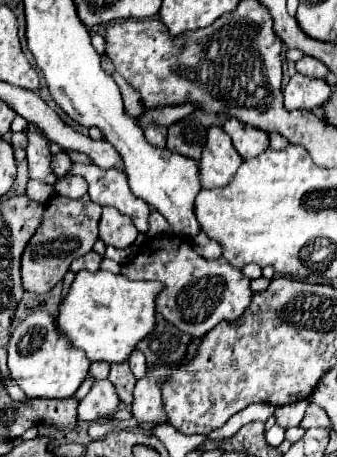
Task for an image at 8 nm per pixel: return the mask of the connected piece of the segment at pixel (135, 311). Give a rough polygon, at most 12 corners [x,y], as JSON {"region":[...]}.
{"region":[[79,271],[57,331],[119,363],[155,327],[157,281]]}

